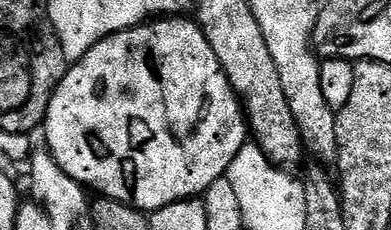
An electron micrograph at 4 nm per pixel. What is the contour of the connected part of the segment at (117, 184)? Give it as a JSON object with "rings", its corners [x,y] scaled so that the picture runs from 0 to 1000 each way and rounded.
{"rings":[[[396,78],[376,100],[350,104],[345,122],[292,139],[246,183],[246,200],[235,200],[235,217],[225,217],[215,252],[171,291],[169,335],[151,357],[148,383],[133,409],[113,526],[118,609],[128,622],[123,657],[169,757],[223,822],[243,817],[251,852],[274,852],[297,878],[317,878],[376,930],[409,913],[440,878],[514,857],[532,826],[532,809],[542,809],[542,791],[575,770],[593,687],[604,687],[604,670],[634,617],[634,543],[624,474],[598,400],[598,378],[568,313],[563,252],[552,252],[542,200],[532,200],[532,165],[522,165],[514,122],[494,83],[455,83],[465,78]]]}

